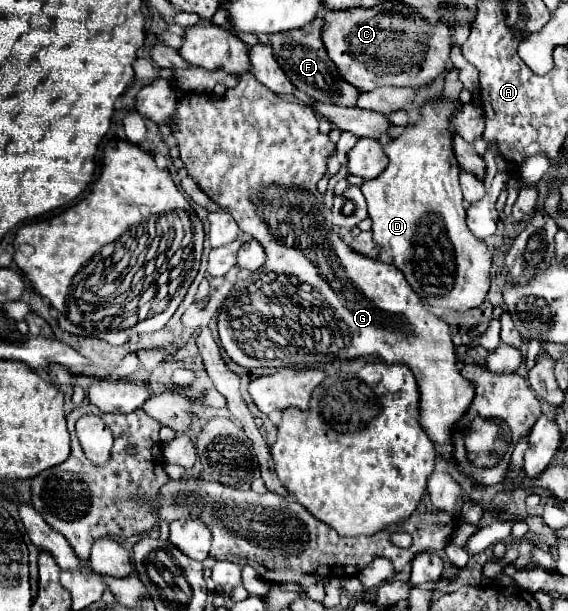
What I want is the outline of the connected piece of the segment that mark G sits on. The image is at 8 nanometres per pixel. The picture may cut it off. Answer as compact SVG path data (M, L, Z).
M207 22L187 28L179 54L193 66L239 74L239 84L235 88L227 88L221 98L213 98L213 94L183 96L177 104L175 120L169 124L189 176L221 210L229 212L239 228L257 240L267 254L261 270L251 274L245 282L241 282L241 286L237 282L227 294L217 314L221 346L227 356L243 368L303 368L307 364L323 364L367 354L377 354L385 362L407 364L415 374L421 392L421 426L437 444L439 454L449 462L451 472L455 474L457 466L451 460L451 432L473 402L475 392L473 384L459 374L451 330L443 320L431 314L431 310L405 282L401 270L381 260L357 254L335 230L327 232L323 218L323 194L319 194L317 182L327 170L327 158L335 152L335 144L317 130L319 120L311 106L287 102L253 78L249 72L247 50L245 42L221 26Z

